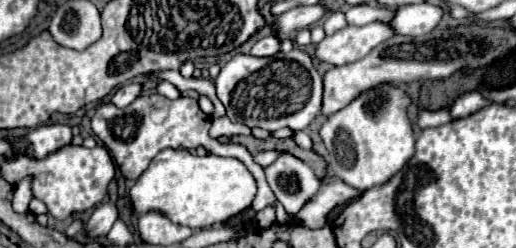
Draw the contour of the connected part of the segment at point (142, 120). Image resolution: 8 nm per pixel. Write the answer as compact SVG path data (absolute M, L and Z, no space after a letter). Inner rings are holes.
M141 94L135 102L131 102L125 108L117 108L113 104L101 104L97 108L95 116L91 118L91 128L93 128L95 136L109 148L109 154L111 154L113 162L119 166L121 174L127 180L137 180L149 168L151 160L165 148L193 150L197 146L203 146L211 154L235 156L235 158L243 160L243 164L247 164L247 168L251 168L251 174L257 180L257 196L255 196L253 206L251 206L253 210L263 210L265 206L271 206L271 208L275 208L279 224L293 222L295 216L285 212L283 204L279 204L279 200L275 198L275 194L271 192L271 188L265 180L263 168L255 164L255 160L247 152L247 148L237 146L237 144L221 144L221 142L213 140L209 136L209 126L211 126L211 118L205 112L201 112L195 98L169 100L169 98L159 96L159 94Z

